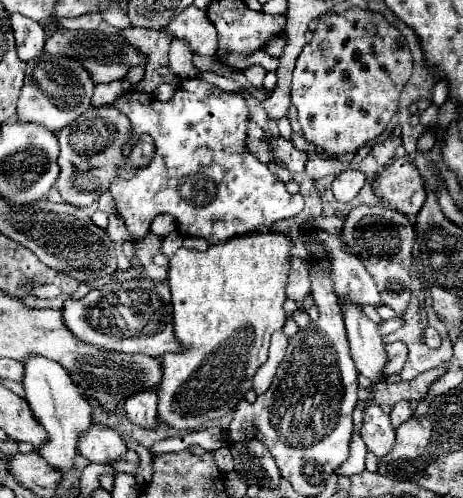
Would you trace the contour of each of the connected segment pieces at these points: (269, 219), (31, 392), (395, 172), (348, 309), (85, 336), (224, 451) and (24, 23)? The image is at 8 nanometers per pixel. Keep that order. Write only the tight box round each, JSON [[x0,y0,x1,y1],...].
[[109,78,303,246],[23,356,91,476],[373,158,425,216],[343,302,389,384],[61,278,181,358],[213,446,233,474],[11,14,47,62]]

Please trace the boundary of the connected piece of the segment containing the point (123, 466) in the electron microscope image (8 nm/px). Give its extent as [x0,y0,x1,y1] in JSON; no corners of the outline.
[111,450,139,474]

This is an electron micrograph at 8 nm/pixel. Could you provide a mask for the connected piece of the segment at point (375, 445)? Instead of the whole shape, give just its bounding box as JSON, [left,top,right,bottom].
[361,404,395,458]

